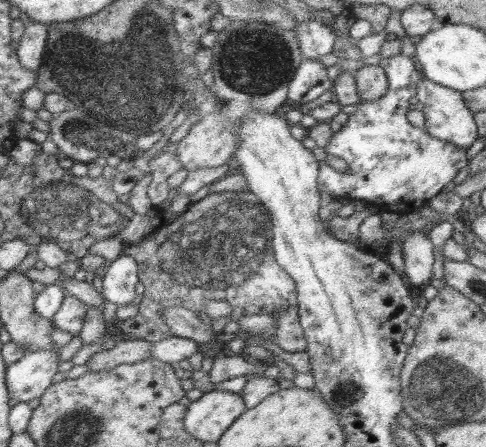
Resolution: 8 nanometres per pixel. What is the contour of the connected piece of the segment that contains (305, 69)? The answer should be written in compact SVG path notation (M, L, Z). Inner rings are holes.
M303 59L289 82L287 99L296 102L301 101L311 87L319 85L325 79L327 79L325 64L319 62L319 60Z

